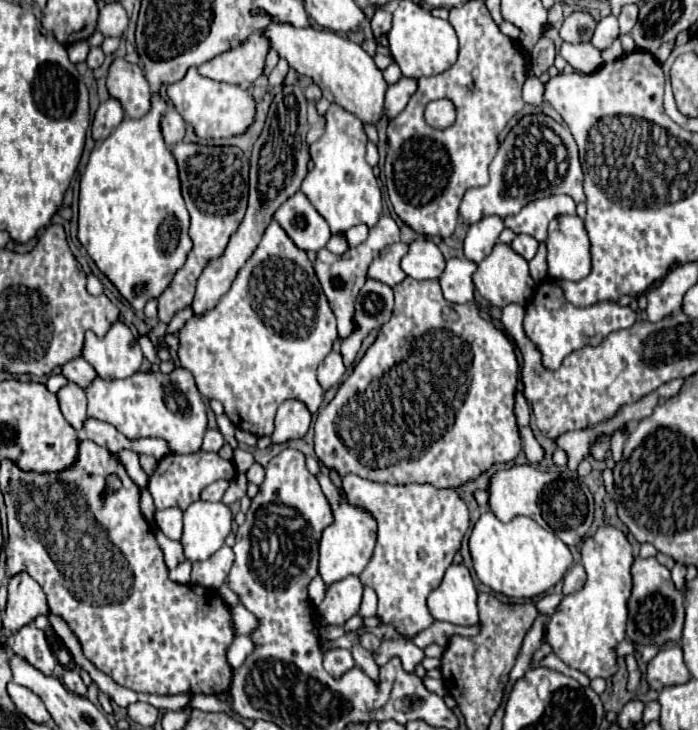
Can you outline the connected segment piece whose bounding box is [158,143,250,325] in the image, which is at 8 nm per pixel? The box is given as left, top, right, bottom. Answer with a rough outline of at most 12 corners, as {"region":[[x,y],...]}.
{"region":[[178,143],[194,247],[158,299],[166,325],[192,307],[248,207],[240,147]]}

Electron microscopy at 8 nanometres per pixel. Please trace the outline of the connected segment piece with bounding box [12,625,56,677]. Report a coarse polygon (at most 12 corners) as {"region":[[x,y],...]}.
{"region":[[34,625],[14,637],[14,655],[48,677],[56,659]]}

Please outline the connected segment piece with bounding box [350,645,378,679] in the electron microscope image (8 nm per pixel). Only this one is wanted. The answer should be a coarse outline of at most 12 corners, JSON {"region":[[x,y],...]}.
{"region":[[354,645],[352,657],[372,679],[378,679],[378,665],[372,653]]}

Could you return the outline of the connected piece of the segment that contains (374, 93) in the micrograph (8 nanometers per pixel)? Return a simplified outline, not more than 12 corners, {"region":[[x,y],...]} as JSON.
{"region":[[272,23],[272,49],[362,123],[388,83],[358,43]]}

